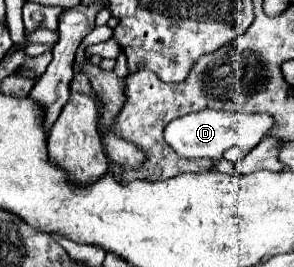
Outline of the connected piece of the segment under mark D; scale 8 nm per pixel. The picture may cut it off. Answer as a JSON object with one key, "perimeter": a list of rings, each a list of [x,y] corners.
{"perimeter":[[[200,111],[200,113],[188,113],[180,119],[174,119],[164,127],[164,141],[186,159],[202,159],[212,157],[220,159],[222,153],[234,145],[240,145],[244,149],[254,149],[272,129],[274,119],[266,113],[238,113],[238,111]]]}

